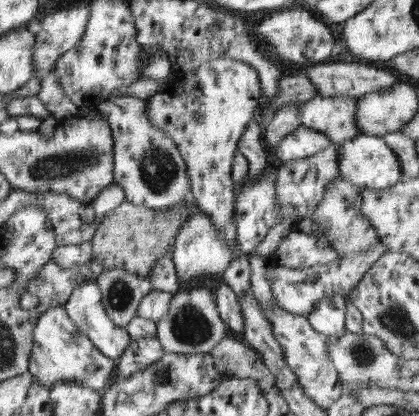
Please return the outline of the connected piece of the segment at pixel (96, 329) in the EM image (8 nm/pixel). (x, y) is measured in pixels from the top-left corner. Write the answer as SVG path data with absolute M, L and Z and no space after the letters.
M91 281L79 282L77 286L74 286L64 307L72 323L94 343L94 346L104 356L116 362L123 355L132 338L126 328L114 324L108 318L101 299L101 290L97 283Z

